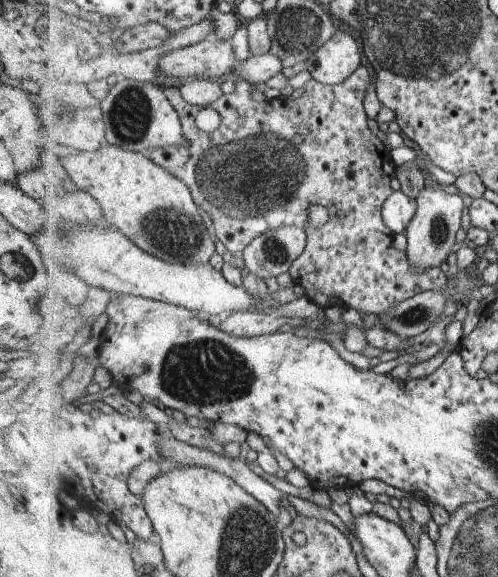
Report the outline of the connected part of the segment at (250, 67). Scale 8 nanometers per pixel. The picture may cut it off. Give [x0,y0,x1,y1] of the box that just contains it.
[233,52,283,83]

